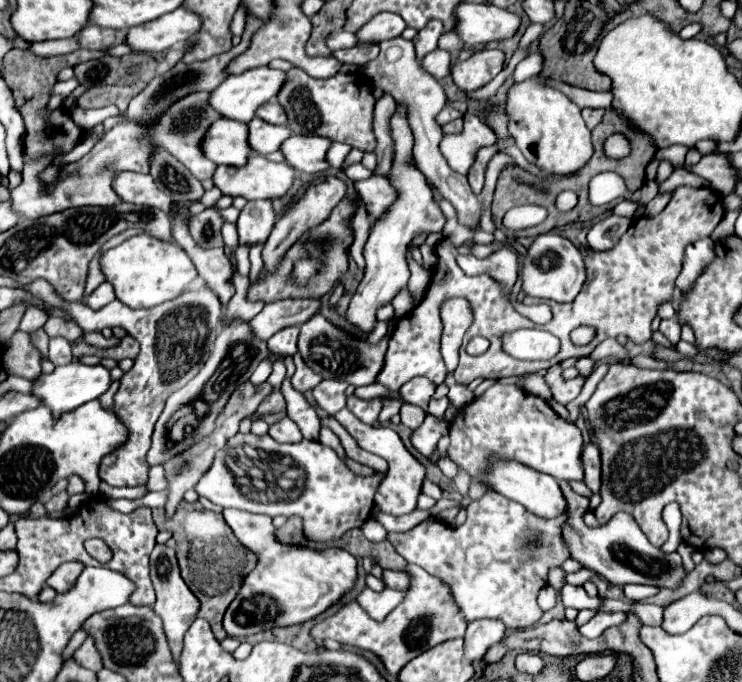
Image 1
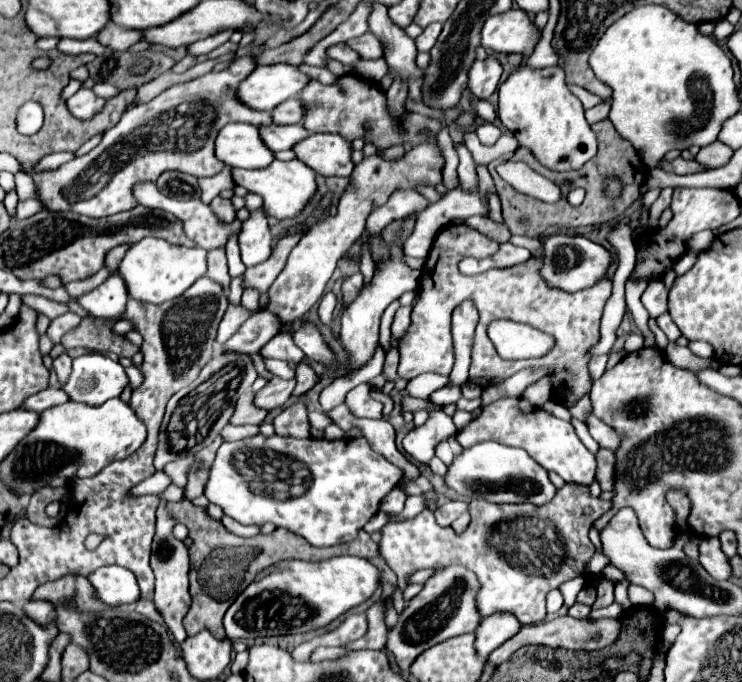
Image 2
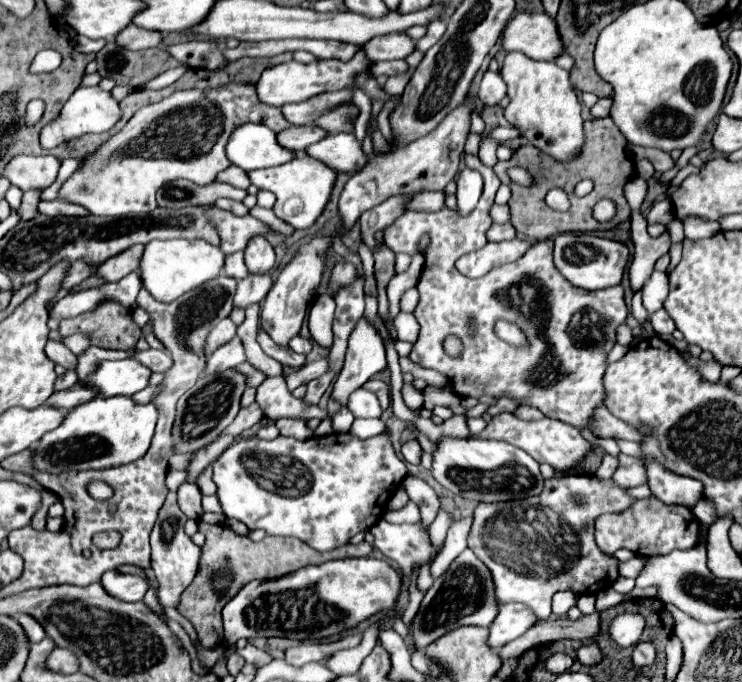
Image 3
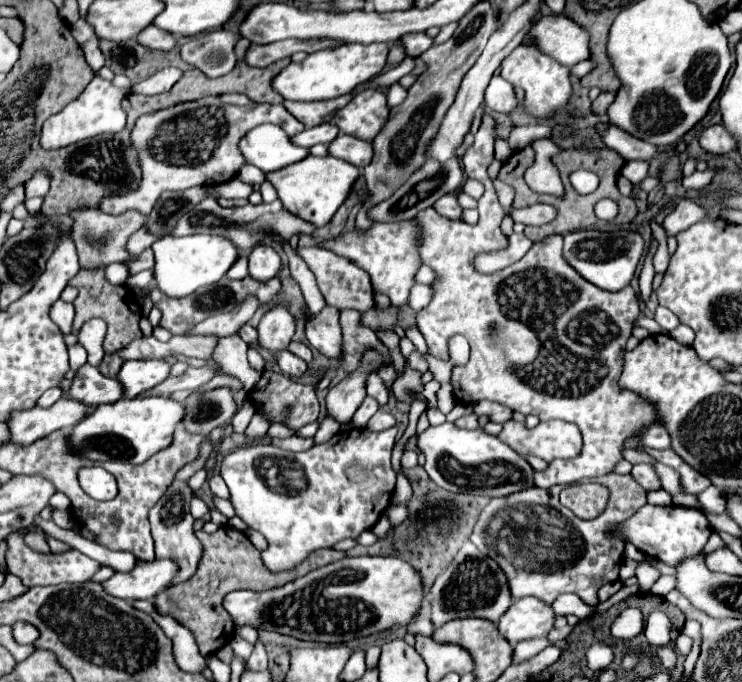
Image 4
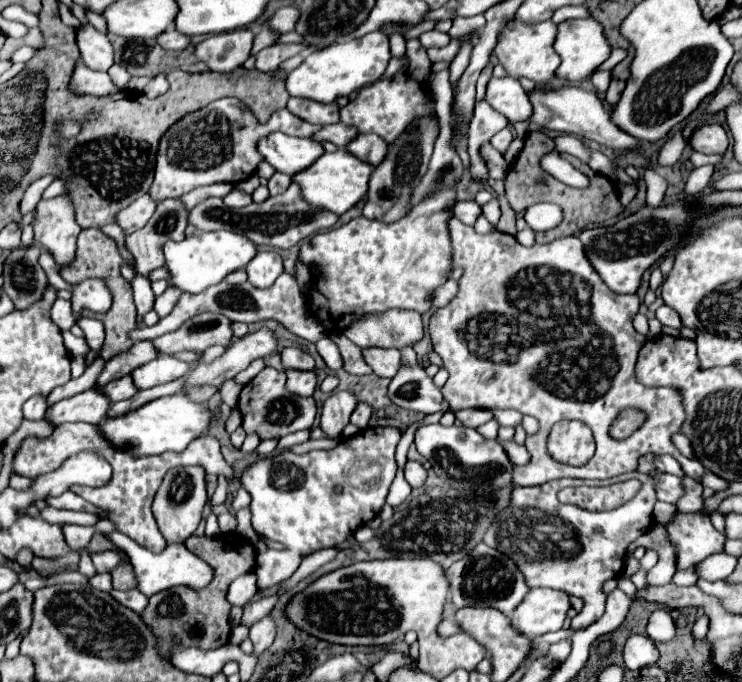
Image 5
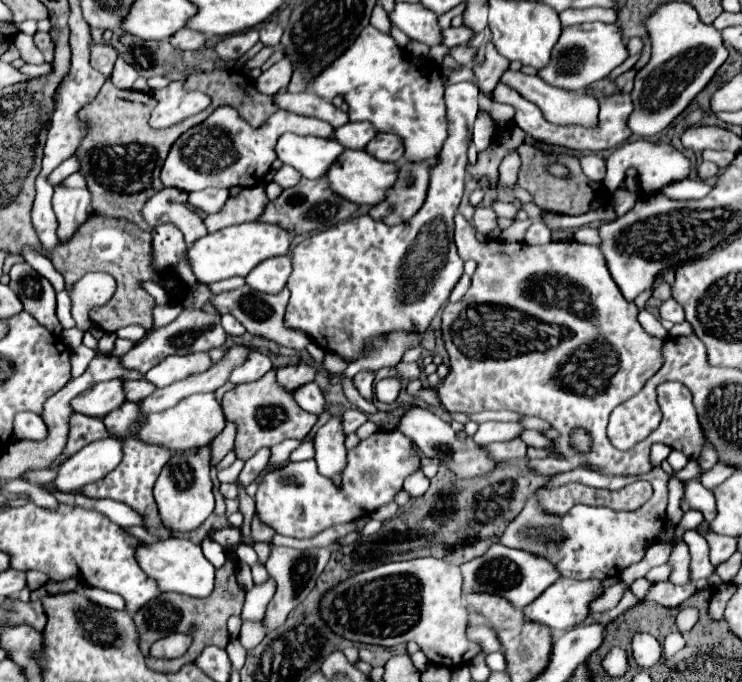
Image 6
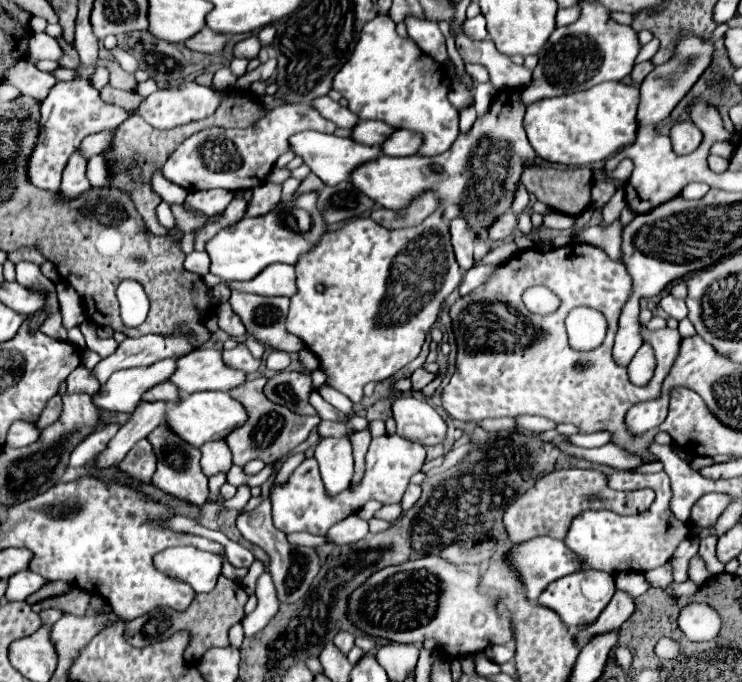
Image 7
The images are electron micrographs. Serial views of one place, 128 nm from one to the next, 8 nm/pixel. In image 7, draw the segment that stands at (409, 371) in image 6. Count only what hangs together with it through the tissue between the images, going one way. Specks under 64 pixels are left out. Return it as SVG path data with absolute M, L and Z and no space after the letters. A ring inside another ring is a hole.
M418 368L414 374L412 374L412 388L414 390L420 390L420 388L424 388L430 380L434 380L436 376L434 374L430 374L430 372L426 372L424 368Z

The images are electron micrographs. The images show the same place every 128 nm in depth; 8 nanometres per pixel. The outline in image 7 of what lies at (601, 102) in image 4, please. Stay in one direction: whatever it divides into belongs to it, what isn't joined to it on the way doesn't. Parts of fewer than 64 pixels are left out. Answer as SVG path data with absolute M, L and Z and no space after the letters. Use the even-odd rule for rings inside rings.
M642 62L642 64L636 64L634 66L634 70L630 72L630 78L632 78L632 82L638 86L644 78L646 78L646 74L648 72L652 72L652 68L654 68L654 64L650 64L650 62Z

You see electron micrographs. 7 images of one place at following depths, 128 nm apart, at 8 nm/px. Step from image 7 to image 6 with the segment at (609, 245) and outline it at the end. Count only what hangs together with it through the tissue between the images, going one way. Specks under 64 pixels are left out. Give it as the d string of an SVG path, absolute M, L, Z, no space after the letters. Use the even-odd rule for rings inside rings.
M578 228L576 230L576 234L574 234L574 238L578 240L578 242L588 242L588 244L598 244L600 242L600 238L598 238L598 230L596 228Z

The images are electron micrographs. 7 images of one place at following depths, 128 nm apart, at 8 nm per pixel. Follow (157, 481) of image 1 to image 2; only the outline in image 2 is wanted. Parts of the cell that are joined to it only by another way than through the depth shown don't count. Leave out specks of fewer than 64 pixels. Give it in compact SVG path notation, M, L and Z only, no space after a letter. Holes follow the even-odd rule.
M188 456L184 460L174 460L174 462L170 462L170 464L164 466L164 474L172 480L172 484L184 486L186 472L188 472L188 464L192 464L192 456Z

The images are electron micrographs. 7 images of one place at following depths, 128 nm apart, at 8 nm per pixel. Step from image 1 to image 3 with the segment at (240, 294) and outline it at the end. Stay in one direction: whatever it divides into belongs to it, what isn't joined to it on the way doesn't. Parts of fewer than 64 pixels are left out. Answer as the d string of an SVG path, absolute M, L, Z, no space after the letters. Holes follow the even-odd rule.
M224 318L208 336L206 340L206 352L212 352L214 348L218 348L220 344L228 342L232 336L236 334L236 324L230 318Z

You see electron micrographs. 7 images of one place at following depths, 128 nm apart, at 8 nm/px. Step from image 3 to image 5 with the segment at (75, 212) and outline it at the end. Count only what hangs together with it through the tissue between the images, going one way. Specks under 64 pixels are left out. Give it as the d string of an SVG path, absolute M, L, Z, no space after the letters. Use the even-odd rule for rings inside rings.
M142 196L138 202L132 202L128 208L116 214L116 224L124 230L126 236L130 236L152 218L154 208L156 208L156 202L148 200L148 196Z

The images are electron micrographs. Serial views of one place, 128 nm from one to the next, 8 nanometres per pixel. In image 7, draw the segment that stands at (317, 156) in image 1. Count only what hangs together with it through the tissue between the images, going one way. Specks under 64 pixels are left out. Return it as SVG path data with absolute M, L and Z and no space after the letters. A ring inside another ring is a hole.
M394 130L382 144L380 150L388 156L412 156L420 148L420 136L410 130Z

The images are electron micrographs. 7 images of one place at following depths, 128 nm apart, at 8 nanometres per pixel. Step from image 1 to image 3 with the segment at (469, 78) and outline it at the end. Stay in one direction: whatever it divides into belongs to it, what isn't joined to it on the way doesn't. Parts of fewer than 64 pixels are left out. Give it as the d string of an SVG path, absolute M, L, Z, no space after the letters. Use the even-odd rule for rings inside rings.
M486 70L486 72L482 74L480 88L478 88L478 98L482 100L482 104L494 106L494 104L498 104L504 96L506 96L506 84L504 84L502 76L500 76L498 72Z

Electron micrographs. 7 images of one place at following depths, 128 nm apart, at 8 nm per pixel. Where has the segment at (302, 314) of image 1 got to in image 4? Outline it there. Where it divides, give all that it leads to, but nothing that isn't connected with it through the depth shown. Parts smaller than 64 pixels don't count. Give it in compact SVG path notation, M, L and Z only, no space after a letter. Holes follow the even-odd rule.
M208 360L206 366L202 368L188 368L182 376L176 378L166 378L162 384L156 388L148 390L146 396L160 396L160 394L170 394L174 390L196 390L198 386L210 382L214 376L218 376L218 370L222 366L216 360Z

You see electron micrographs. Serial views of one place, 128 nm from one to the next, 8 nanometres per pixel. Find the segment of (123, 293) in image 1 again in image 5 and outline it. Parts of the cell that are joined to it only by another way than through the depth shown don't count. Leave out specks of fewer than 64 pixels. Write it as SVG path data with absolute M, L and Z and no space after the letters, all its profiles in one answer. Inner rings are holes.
M218 230L218 232L196 232L184 238L182 242L168 240L162 246L164 252L164 266L170 272L168 284L190 294L198 294L206 290L212 284L218 284L222 278L226 278L230 272L238 268L246 268L246 264L254 258L256 246L246 238L236 232L228 230Z

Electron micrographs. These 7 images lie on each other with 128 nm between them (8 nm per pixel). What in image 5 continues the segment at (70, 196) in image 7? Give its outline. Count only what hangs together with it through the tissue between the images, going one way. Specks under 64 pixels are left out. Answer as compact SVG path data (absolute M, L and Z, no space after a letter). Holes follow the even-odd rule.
M66 196L38 202L34 210L34 240L48 248L58 270L68 268L68 264L74 262L76 236L80 230Z

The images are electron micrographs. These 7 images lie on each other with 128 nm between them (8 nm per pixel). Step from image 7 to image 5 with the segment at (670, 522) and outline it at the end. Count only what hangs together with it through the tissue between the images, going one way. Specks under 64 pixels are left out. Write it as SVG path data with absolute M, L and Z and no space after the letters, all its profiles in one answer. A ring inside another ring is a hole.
M640 472L618 476L618 480L624 478L636 478L642 486L632 500L610 512L588 512L574 504L562 504L556 498L562 490L562 480L552 480L532 488L516 486L510 494L508 508L494 516L492 526L484 534L484 544L514 560L518 570L524 574L528 588L562 590L584 600L583 611L571 620L570 628L573 630L590 626L604 614L604 582L620 576L618 572L622 570L628 544L648 532L650 524L654 524L652 506L656 502L656 492L652 478ZM562 640L556 644L552 644L549 650L550 656L558 663L563 663L570 654L571 644L568 640Z

